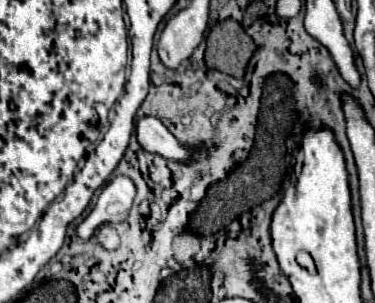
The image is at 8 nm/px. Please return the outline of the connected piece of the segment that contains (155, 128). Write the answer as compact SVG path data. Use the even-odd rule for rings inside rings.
M140 117L136 123L136 133L138 143L150 153L158 153L174 161L188 161L192 157L192 149L182 147L176 137L166 129L166 125L156 117Z

